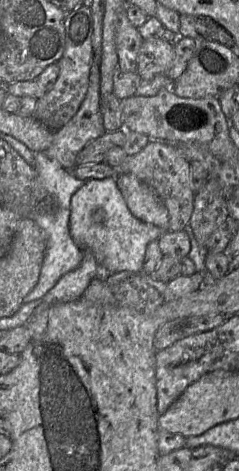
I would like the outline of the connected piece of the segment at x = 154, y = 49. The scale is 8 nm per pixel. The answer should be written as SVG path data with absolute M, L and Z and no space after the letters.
M160 38L144 39L138 51L136 72L142 82L166 74L174 58L174 44Z

